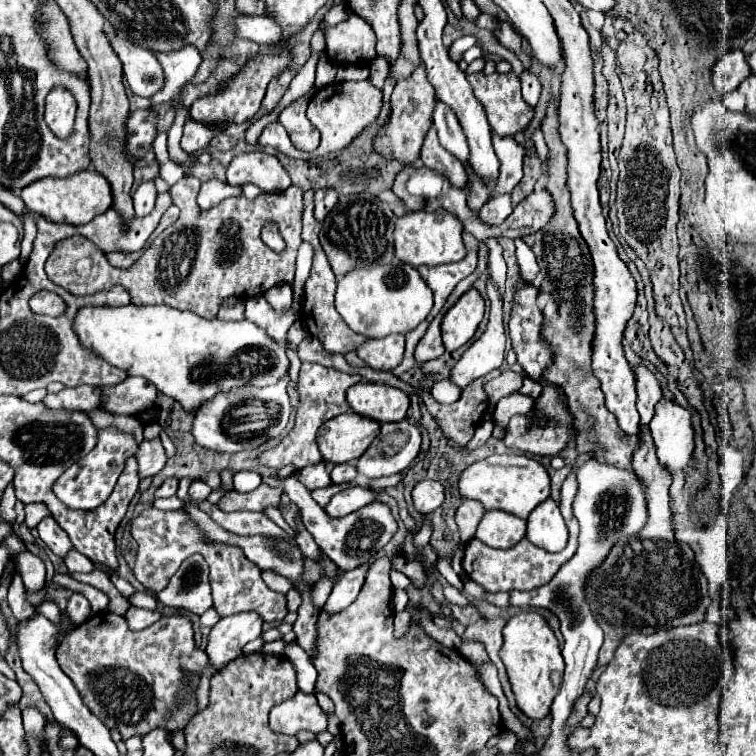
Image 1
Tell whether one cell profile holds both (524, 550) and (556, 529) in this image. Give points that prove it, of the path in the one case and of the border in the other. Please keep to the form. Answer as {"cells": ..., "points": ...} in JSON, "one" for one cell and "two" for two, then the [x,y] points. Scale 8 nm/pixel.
{"cells":"two","points":[[526,537],[533,545],[546,552],[558,553],[567,546],[568,527],[561,515],[558,504]]}

